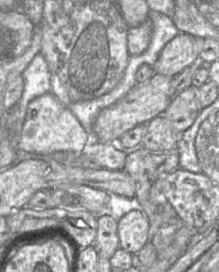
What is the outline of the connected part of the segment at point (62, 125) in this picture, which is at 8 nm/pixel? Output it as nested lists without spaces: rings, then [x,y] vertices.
[[[48,92],[36,97],[28,104],[17,150],[31,155],[51,155],[56,152],[81,153],[88,139],[89,135],[71,109],[62,105],[51,92]]]

